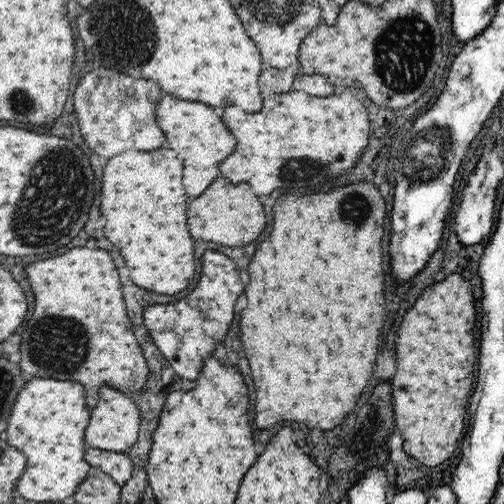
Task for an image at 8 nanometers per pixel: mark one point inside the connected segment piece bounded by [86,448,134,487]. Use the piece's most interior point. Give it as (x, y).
(115, 464)

